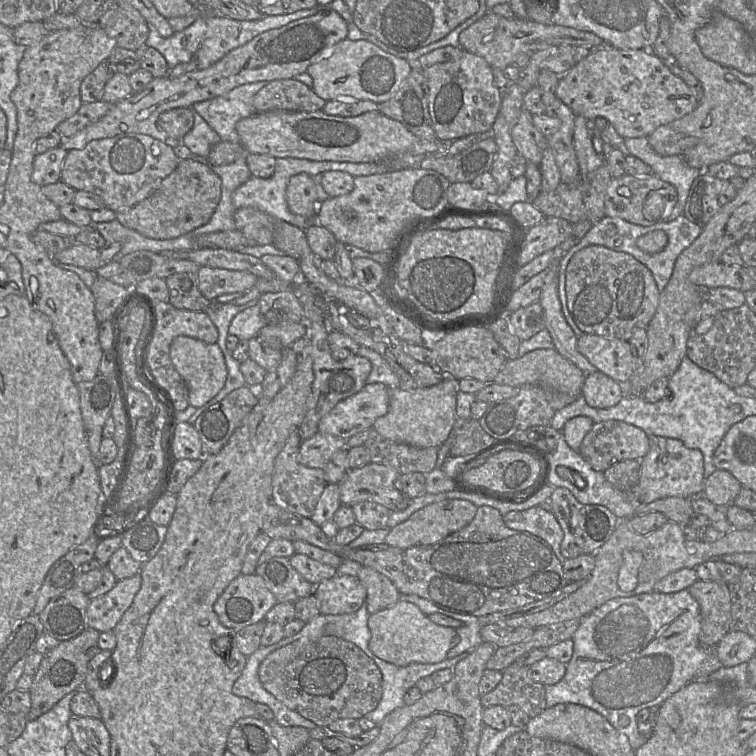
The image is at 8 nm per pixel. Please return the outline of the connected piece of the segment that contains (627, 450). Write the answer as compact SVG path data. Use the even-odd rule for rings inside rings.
M619 420L593 423L580 445L582 458L596 471L604 472L611 465L624 460L641 460L649 451L650 438L640 428Z

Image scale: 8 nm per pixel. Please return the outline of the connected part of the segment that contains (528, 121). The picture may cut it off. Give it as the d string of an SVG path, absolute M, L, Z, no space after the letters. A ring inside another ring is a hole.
M523 109L517 123L511 130L511 136L518 155L526 162L539 165L545 149L547 138L533 125L533 115Z

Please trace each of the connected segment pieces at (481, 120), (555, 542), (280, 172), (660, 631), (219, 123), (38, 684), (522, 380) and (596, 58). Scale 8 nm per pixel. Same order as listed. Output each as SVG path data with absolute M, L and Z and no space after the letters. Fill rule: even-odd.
M463 50L458 59L433 64L426 67L425 72L429 87L429 113L436 137L439 140L454 140L491 130L500 109L502 91L494 85L492 67L485 59Z
M534 506L523 511L522 521L505 521L505 525L514 530L528 531L542 538L552 547L559 561L565 562L566 558L560 550L564 533L551 510Z
M292 157L276 158L273 175L269 178L258 178L252 175L244 184L242 184L233 192L232 203L236 209L242 207L253 207L265 212L274 220L282 220L306 230L312 224L312 222L316 221L316 217L306 218L290 211L286 201L287 183L293 175L299 173L306 173L310 176L314 176L318 173L324 173L325 171L344 171L355 177L382 173L385 171L392 171L392 169L389 169L389 159L376 162L354 163L336 161L313 161Z
M685 590L674 593L642 593L630 597L621 597L608 600L600 607L596 608L588 615L581 618L581 624L572 637L573 655L566 664L565 676L556 684L545 686L546 706L553 707L557 704L573 703L586 706L597 711L606 718L618 731L622 732L619 726L622 717L628 717L629 720L635 720L638 723L637 714L640 710L646 708L658 708L670 696L679 691L694 679L708 679L708 676L722 667L722 664L713 650L706 650L700 644L699 636L701 631L701 614L698 602Z
M258 81L233 88L228 93L192 105L221 140L239 143L236 124L256 112L253 107L255 94L268 82Z
M86 628L81 634L67 641L60 641L59 645L51 652L43 655L38 671L33 677L29 690L31 697L31 708L27 720L34 721L43 714L50 711L64 696L83 686L88 664L90 660L100 651L98 639L100 632Z
M551 348L536 349L521 357L508 359L494 378L494 382L512 387L540 385L578 397L581 395L585 376L583 371Z
M609 45L592 51L560 76L555 95L575 115L583 116L587 120L605 118L624 139L648 137L659 126L670 124L691 113L699 103L691 88L681 78L674 75L650 50L618 49Z

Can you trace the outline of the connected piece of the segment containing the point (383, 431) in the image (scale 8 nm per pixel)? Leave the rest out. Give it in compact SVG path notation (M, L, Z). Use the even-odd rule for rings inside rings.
M445 376L439 384L429 388L390 389L389 409L384 416L375 420L373 428L382 437L395 443L418 448L438 448L446 441L454 428L457 419L458 392L458 380L448 376Z

